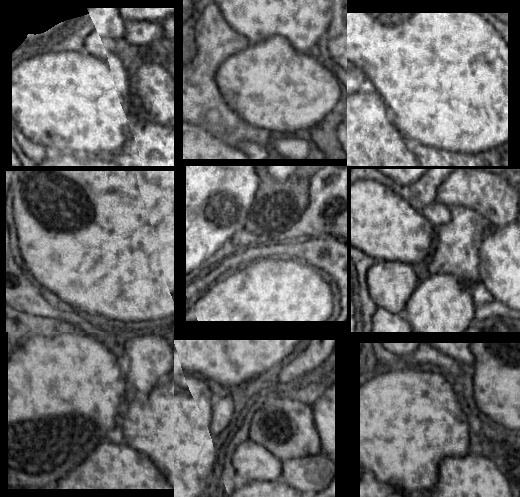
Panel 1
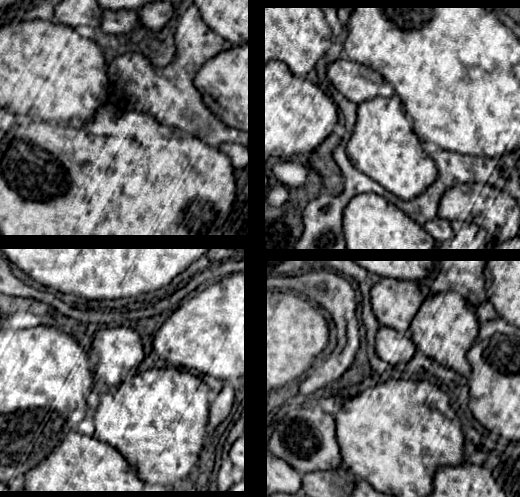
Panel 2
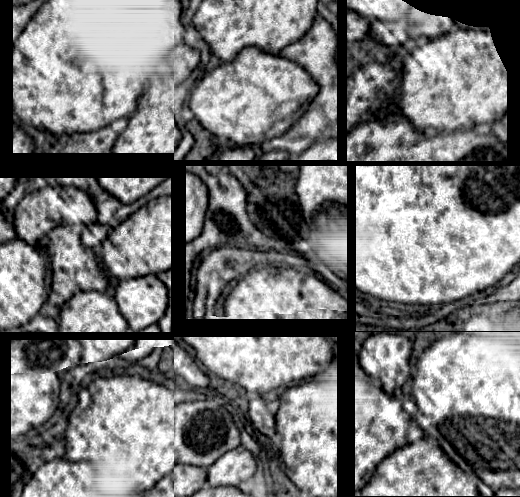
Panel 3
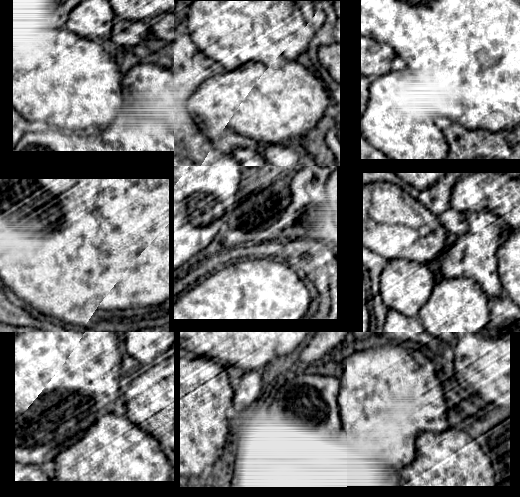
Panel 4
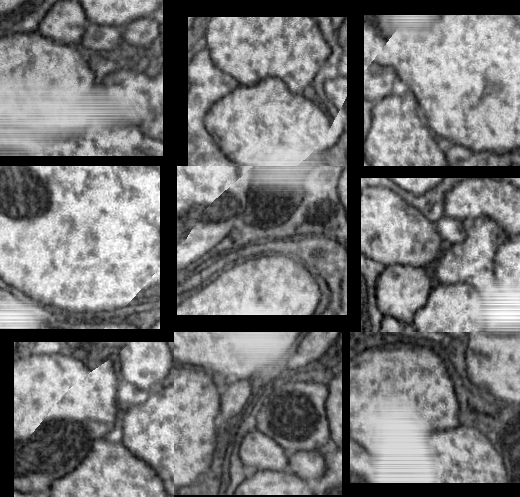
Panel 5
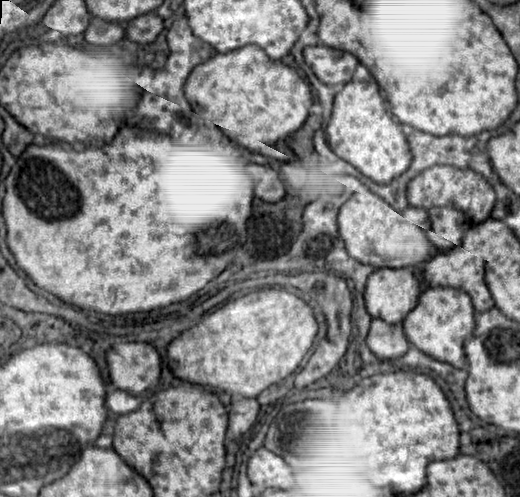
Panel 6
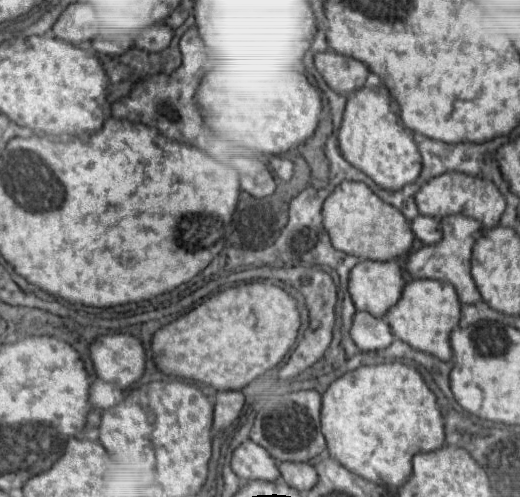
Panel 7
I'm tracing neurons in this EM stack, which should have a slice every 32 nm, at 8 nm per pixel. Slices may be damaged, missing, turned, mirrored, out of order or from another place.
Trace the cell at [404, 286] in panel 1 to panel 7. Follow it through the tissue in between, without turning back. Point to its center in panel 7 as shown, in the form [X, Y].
[375, 286]

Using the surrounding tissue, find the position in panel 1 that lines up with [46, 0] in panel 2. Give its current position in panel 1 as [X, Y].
[73, 31]

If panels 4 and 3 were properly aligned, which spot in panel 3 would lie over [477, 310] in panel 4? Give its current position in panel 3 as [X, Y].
[73, 324]

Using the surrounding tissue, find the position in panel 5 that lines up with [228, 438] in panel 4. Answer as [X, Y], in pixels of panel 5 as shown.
[218, 446]

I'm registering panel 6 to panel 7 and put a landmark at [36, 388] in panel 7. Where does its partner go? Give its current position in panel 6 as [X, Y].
[48, 396]

